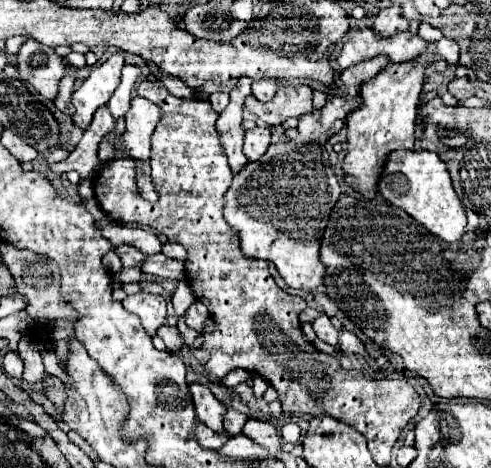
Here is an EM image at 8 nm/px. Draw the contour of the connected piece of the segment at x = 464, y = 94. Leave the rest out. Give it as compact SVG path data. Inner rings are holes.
M453 78L449 82L449 92L457 98L457 100L463 100L463 98L469 98L473 96L473 86L469 82L469 78Z

